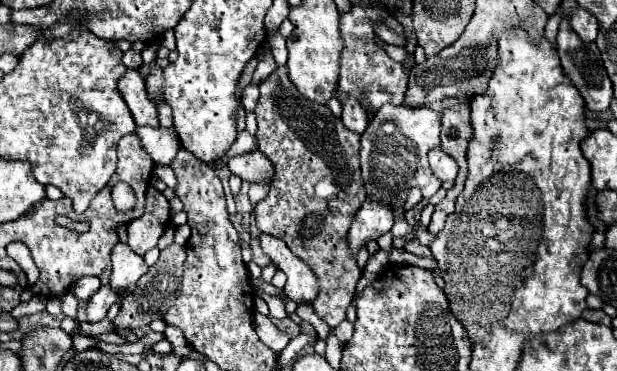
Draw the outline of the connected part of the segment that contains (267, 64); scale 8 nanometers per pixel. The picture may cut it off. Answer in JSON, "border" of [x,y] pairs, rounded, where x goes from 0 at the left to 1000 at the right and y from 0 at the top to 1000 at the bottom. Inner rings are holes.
{"border":[[[428,143],[428,148],[421,154],[421,164],[418,164],[418,181],[415,181],[415,191],[412,191],[408,218],[412,218],[412,224],[428,218],[428,208],[434,208],[434,197],[441,197],[441,186],[447,186],[447,164],[444,164],[441,143]]]}

